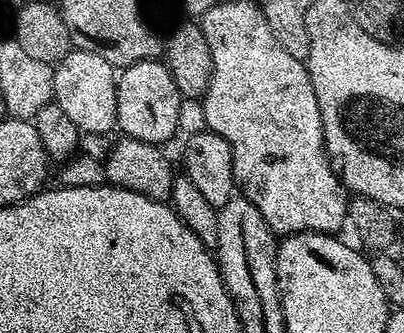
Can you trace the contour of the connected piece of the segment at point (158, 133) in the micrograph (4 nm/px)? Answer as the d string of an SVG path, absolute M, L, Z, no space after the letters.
M156 59L128 64L117 73L117 78L117 131L132 140L165 145L165 140L172 139L178 128L178 119L182 116L182 104L184 105L184 97L180 90L176 90L176 82L172 82L172 74L165 63Z

